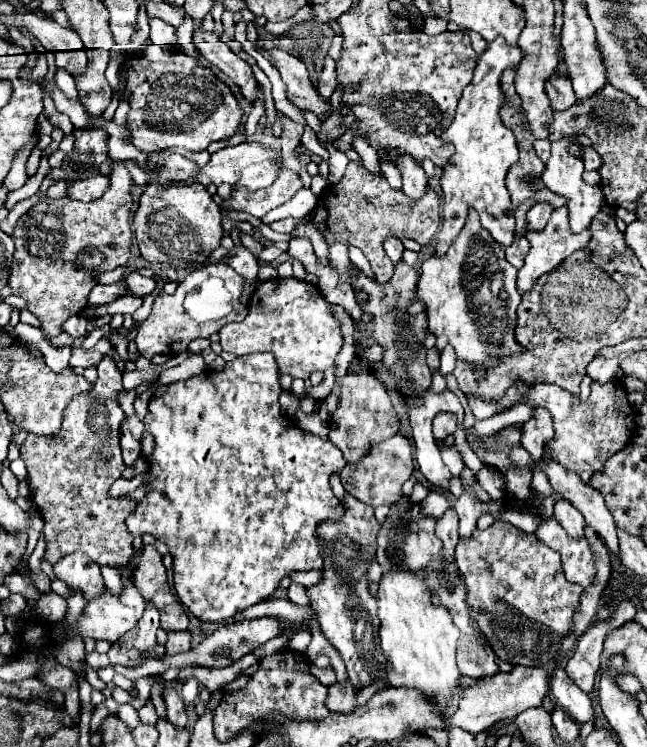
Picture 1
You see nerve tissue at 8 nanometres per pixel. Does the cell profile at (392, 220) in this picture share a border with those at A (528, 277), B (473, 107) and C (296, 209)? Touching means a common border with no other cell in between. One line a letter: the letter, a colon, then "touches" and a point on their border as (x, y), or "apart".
A: apart
B: touches (441, 216)
C: touches (296, 218)

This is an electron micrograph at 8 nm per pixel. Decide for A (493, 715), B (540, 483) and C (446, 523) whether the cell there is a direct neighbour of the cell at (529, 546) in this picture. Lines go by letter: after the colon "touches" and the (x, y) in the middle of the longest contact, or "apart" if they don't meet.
A: touches (533, 665)
B: apart
C: touches (455, 549)

